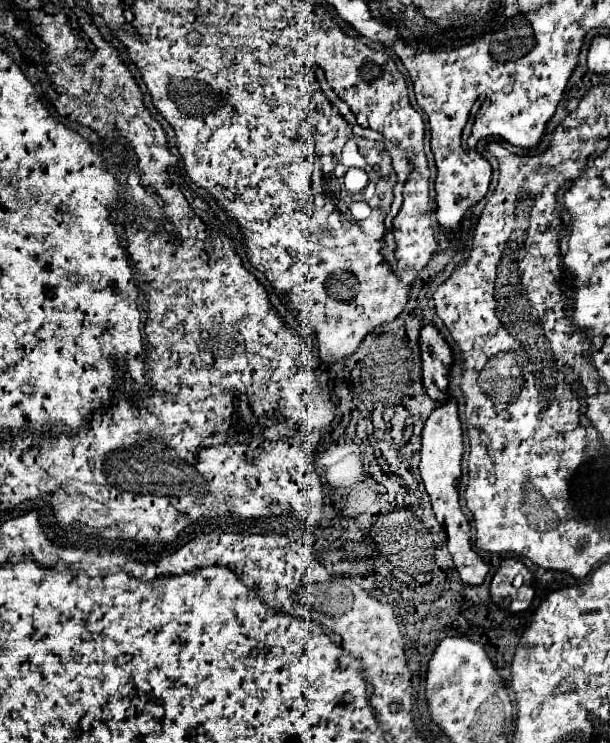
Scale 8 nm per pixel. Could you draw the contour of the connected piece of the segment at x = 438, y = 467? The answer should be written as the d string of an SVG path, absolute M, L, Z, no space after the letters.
M449 398L445 404L439 404L425 422L419 472L421 472L423 484L427 488L427 494L431 496L433 512L447 532L449 554L455 560L455 566L457 566L461 580L465 584L479 586L485 580L489 566L477 556L477 552L473 552L473 548L471 548L471 526L469 526L469 520L465 518L465 514L461 512L461 506L459 506L457 482L461 478L461 458L463 458L463 438L461 436L463 436L463 432L461 432L457 402L455 402L455 398Z

